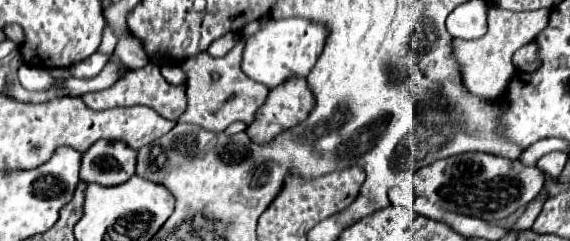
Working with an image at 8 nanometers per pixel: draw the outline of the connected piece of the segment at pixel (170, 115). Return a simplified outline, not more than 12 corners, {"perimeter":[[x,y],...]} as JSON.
{"perimeter":[[158,65],[132,69],[88,93],[94,109],[146,105],[168,121],[186,111],[186,85]]}

